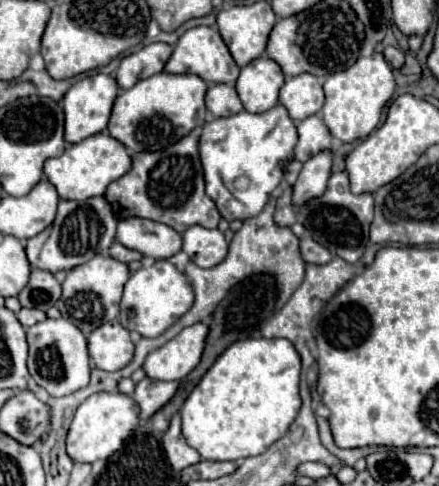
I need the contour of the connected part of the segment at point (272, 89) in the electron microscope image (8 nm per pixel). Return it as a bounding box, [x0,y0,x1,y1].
[235,55,283,113]

